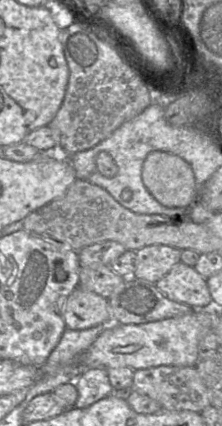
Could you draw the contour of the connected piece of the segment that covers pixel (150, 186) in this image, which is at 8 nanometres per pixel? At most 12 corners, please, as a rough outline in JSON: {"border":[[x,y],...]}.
{"border":[[148,154],[142,180],[167,208],[198,200],[193,169],[175,154]]}

